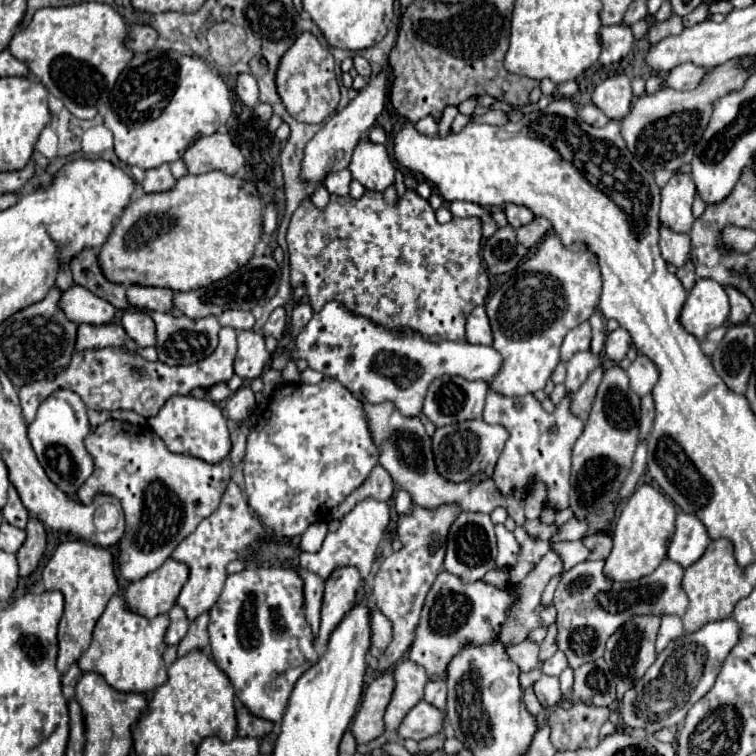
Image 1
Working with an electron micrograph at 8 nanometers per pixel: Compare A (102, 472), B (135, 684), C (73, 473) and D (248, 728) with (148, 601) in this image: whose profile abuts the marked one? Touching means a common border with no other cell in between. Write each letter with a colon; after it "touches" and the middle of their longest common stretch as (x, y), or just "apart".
A: touches (151, 571)
B: touches (138, 612)
C: apart
D: apart

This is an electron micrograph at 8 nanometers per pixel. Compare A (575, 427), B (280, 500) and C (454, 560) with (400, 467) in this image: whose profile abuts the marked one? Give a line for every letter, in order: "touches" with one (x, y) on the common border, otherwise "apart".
A: touches (521, 488)
B: touches (370, 431)
C: touches (475, 511)

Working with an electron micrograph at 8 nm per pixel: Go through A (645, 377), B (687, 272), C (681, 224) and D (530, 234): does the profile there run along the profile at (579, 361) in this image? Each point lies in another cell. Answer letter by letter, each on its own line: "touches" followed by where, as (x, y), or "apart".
A: apart
B: apart
C: apart
D: apart

